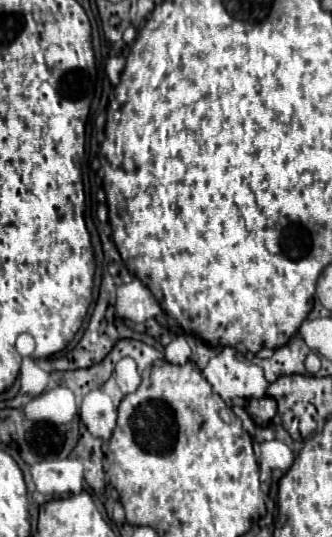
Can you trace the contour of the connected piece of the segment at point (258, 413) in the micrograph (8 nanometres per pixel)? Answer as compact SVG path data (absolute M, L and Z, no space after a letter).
M261 397L261 399L251 399L247 405L247 411L251 415L251 419L259 425L259 427L267 427L269 421L275 417L277 413L277 401L273 401L273 397Z

